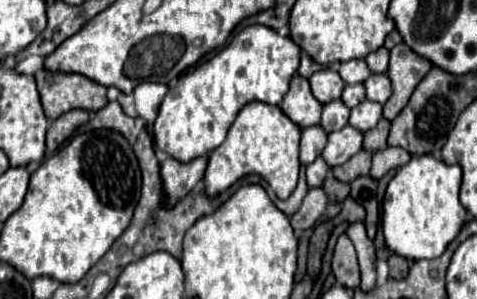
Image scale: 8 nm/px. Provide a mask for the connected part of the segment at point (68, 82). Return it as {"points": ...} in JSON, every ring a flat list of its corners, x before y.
{"points":[[42,71,42,77,36,73,38,93,44,107,44,113,50,121,58,119,70,109,98,111,106,107,106,87,76,75,76,73,52,73,52,83,48,83,50,73]]}

